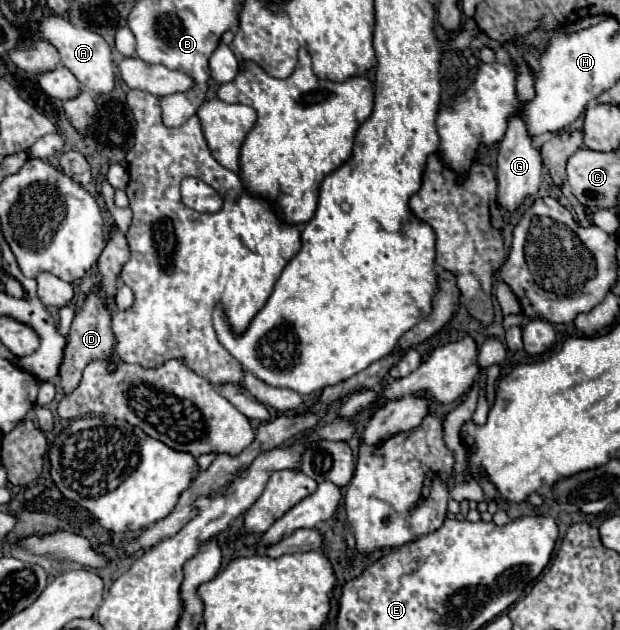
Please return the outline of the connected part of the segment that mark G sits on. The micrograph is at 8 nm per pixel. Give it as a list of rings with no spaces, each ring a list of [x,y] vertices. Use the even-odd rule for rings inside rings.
[[[512,118],[506,130],[504,140],[498,146],[498,170],[496,170],[496,178],[498,178],[498,206],[504,212],[514,212],[518,210],[524,200],[532,194],[538,192],[540,188],[540,172],[542,172],[542,158],[540,152],[534,148],[534,140],[530,138],[526,124],[522,118]]]

